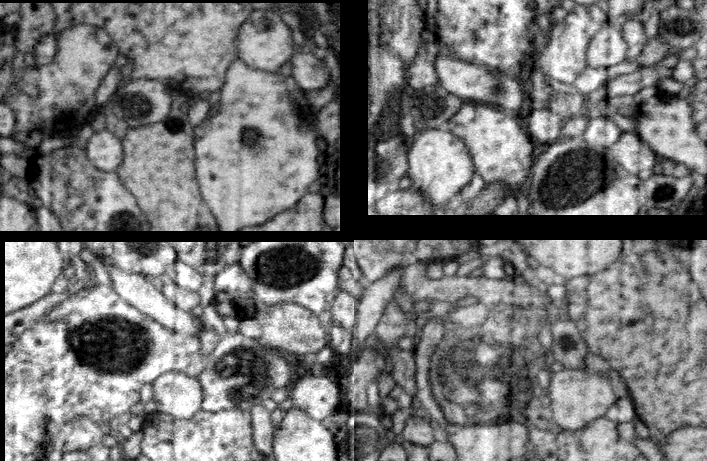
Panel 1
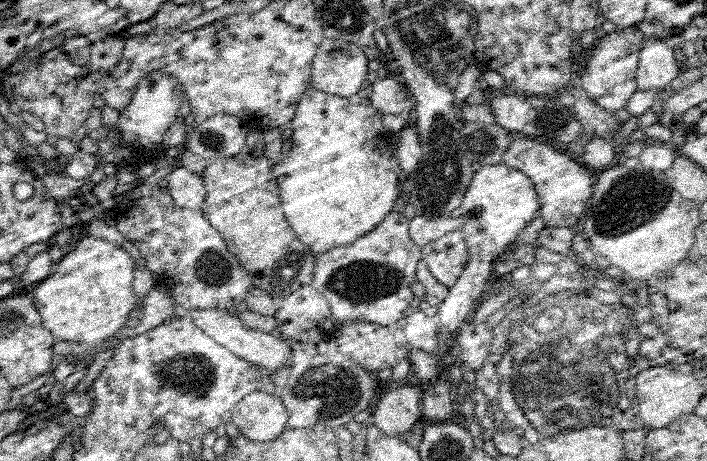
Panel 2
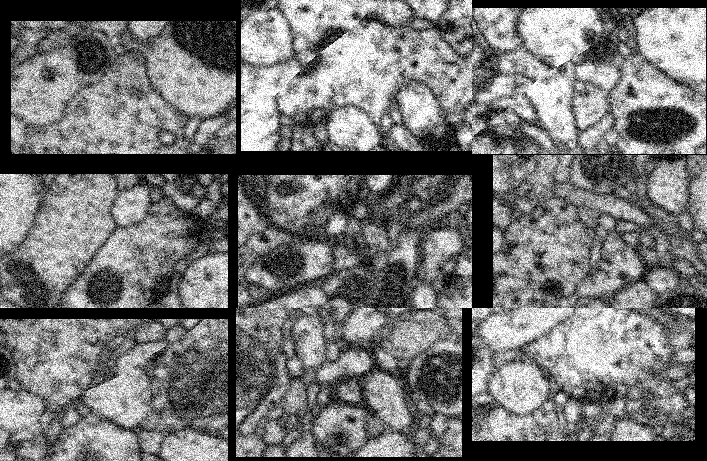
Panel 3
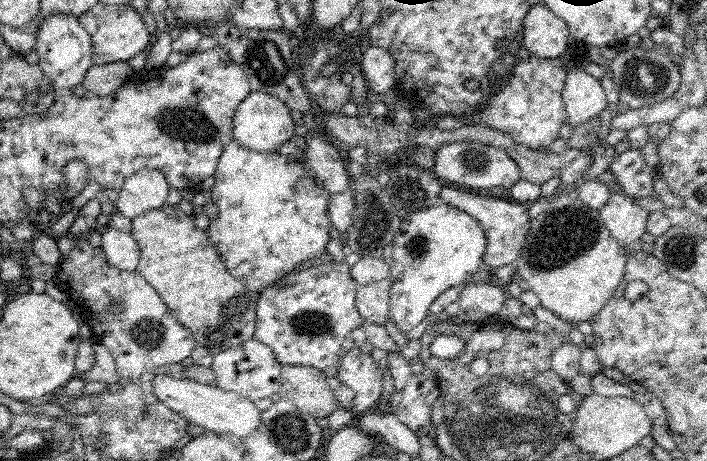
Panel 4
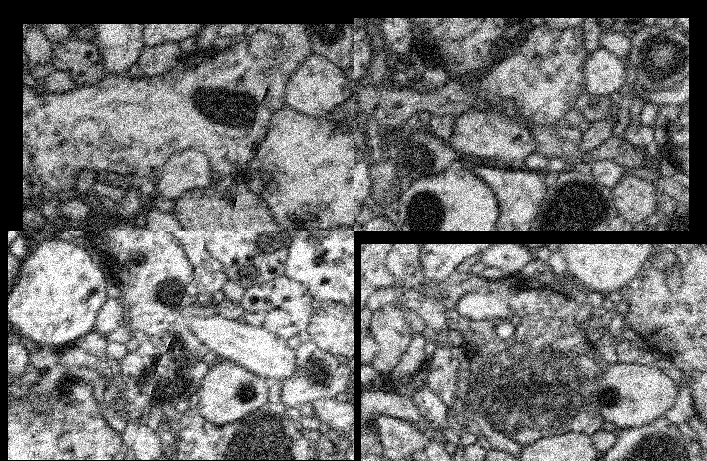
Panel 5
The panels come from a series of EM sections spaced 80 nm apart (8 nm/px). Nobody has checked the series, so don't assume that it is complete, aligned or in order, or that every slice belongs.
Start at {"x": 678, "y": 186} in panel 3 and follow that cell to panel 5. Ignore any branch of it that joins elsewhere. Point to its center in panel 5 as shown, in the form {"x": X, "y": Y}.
{"x": 605, "y": 73}

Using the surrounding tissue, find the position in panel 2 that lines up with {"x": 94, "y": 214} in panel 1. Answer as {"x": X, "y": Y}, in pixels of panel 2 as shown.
{"x": 177, "y": 252}

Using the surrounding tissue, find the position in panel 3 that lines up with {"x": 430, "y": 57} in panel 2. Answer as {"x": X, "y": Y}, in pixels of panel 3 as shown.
{"x": 408, "y": 202}

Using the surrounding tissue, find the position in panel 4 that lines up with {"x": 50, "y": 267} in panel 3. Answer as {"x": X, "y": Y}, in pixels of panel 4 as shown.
{"x": 198, "y": 305}

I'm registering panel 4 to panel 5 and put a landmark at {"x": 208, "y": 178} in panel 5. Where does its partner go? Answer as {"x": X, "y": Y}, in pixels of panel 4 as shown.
{"x": 168, "y": 196}

